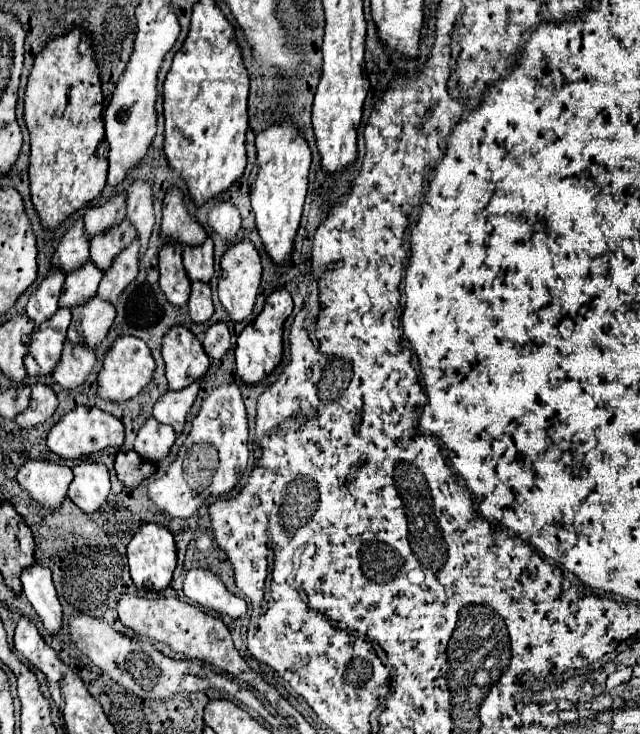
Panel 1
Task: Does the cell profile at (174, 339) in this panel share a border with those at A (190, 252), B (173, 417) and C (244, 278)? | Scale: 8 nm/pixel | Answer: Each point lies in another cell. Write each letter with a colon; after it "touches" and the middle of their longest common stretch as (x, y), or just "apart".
A: apart
B: touches (184, 387)
C: apart

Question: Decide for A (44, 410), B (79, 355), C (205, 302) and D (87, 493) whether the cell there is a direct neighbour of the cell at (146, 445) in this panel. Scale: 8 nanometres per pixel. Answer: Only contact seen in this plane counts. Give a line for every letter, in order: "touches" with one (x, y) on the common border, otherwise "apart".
A: apart
B: apart
C: apart
D: apart

